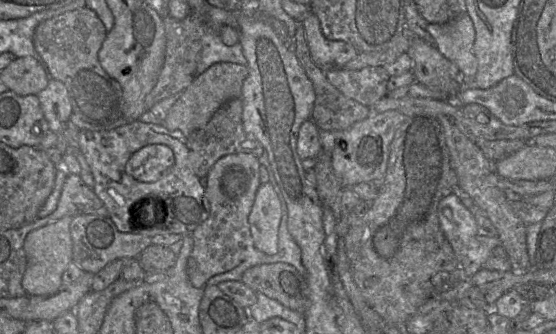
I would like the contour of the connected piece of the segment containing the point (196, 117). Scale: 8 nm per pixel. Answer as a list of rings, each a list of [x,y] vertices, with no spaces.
[[[218,62],[196,76],[181,97],[169,110],[163,125],[171,132],[179,132],[186,138],[203,127],[214,113],[227,101],[240,97],[243,82],[248,74],[246,65],[232,62]]]

